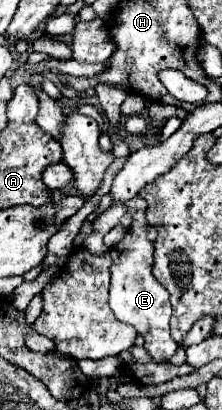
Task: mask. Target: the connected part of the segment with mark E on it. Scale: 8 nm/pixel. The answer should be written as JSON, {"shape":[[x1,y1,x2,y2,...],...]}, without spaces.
{"shape":[[138,211,134,215,132,227,124,235,124,239,112,247,112,283,110,283,110,309,112,313,122,321,132,325,144,339,144,349,150,353,150,357,158,363,166,363,174,351,178,349,178,343,170,335,170,317,172,307,168,299,168,291,154,279,152,275,152,243,146,237,146,215,144,211]]}

